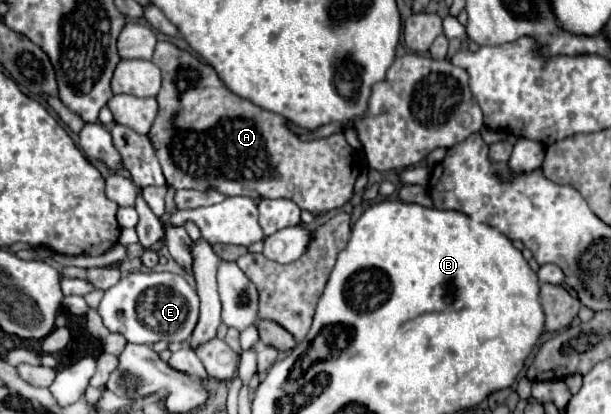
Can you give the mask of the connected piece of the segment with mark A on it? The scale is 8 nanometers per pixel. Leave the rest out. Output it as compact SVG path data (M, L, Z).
M169 41L157 43L153 63L163 73L163 85L155 97L159 103L159 113L149 131L149 139L155 143L155 153L171 187L199 191L203 191L203 187L211 187L223 195L245 195L251 199L285 197L313 215L325 215L349 203L361 167L355 149L349 147L343 133L317 141L301 141L299 135L289 131L285 117L237 97L225 87L211 65L199 61L189 51L183 51Z

